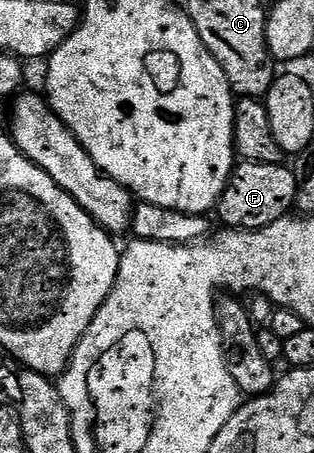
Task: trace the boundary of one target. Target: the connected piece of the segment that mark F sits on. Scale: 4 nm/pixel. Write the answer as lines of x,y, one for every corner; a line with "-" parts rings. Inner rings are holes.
247,160
239,163
226,187
222,201
218,203
216,216
223,220
230,230
263,228
280,218
291,215
298,193
298,176
286,169
285,163
261,164

